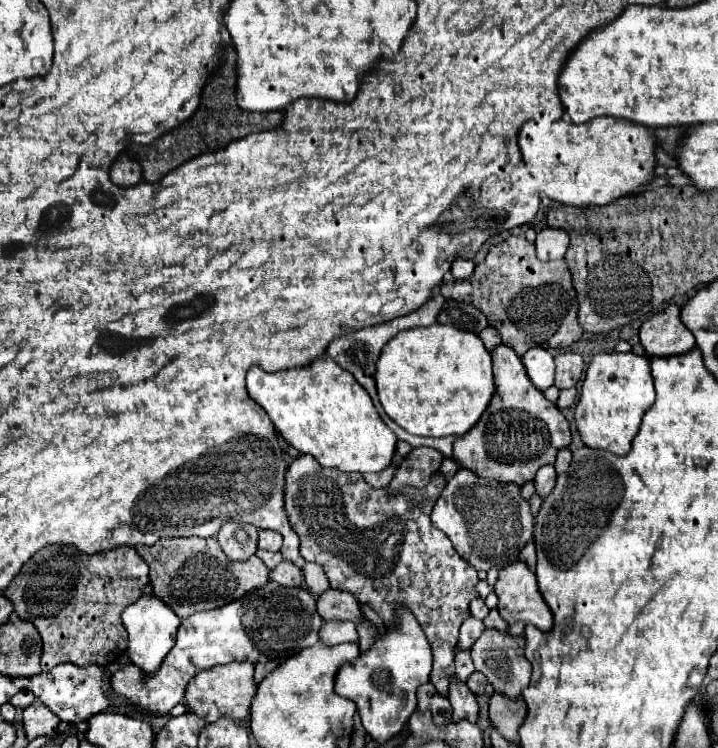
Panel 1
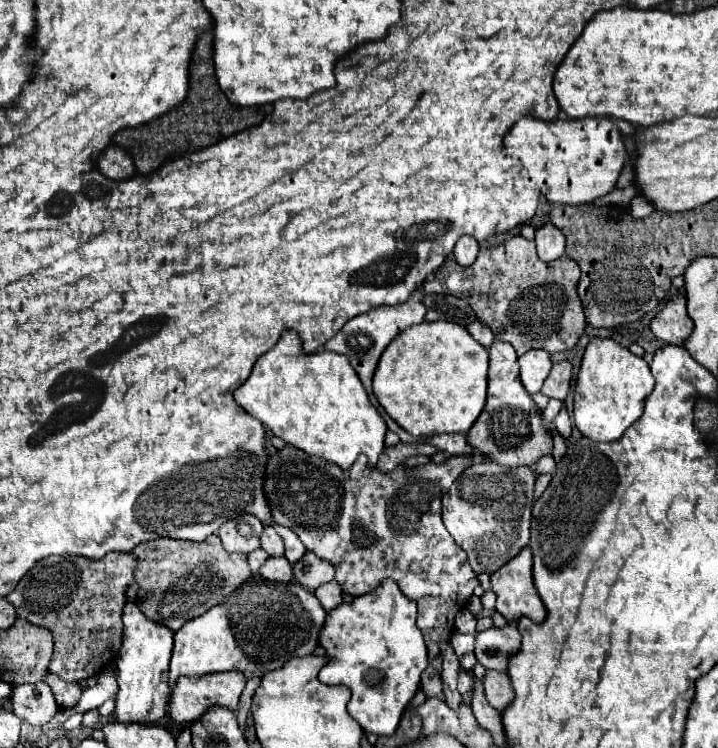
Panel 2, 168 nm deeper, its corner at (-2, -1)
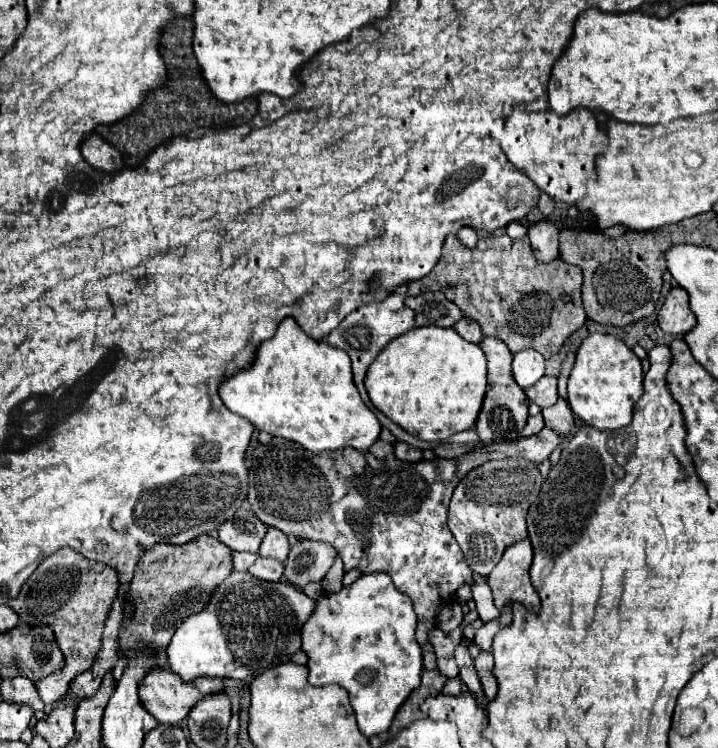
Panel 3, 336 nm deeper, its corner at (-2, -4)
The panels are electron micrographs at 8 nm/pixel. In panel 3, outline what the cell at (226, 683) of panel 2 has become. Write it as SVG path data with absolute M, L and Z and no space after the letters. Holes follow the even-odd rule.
M159 666L159 668L149 670L149 674L143 676L143 680L139 684L139 700L141 700L143 708L149 714L153 714L153 718L157 722L161 722L161 724L177 724L177 722L181 722L189 714L189 710L193 708L193 704L197 704L197 700L201 700L209 692L223 692L221 678L215 678L215 676L199 676L197 680L183 682L167 666Z

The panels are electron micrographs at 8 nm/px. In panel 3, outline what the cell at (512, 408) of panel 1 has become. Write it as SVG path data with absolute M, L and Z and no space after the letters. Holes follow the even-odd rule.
M485 336L481 340L481 350L487 358L487 394L481 406L481 412L475 422L475 430L481 440L513 440L513 434L519 434L521 428L527 424L527 396L517 386L511 374L511 360L513 354L509 352L507 344L501 344L501 340Z

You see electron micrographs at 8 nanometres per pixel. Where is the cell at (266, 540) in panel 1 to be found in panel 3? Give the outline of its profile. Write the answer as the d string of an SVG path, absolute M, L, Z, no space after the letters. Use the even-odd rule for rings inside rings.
M269 528L259 546L259 554L263 558L275 558L279 562L285 562L289 548L291 548L291 544L289 544L287 536L277 528Z

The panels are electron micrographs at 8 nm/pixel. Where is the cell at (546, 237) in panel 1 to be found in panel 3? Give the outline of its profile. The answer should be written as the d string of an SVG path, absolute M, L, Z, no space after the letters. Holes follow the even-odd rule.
M537 222L527 232L531 248L539 262L551 262L559 258L559 228L551 222Z

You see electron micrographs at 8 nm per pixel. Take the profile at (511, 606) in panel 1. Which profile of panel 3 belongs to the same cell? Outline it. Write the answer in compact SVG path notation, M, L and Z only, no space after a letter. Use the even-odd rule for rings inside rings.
M527 538L505 548L499 564L487 576L497 610L511 602L521 602L531 612L539 610L539 594L529 580L531 558L533 548Z

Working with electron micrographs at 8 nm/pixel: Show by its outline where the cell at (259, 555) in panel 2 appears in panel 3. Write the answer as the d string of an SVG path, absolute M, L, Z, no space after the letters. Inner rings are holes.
M231 552L231 562L235 570L247 570L249 564L257 558L257 554L247 554L247 552Z

